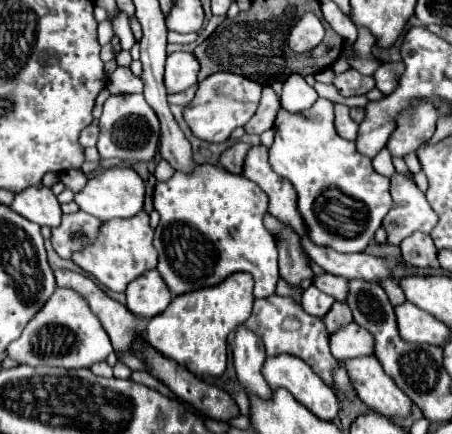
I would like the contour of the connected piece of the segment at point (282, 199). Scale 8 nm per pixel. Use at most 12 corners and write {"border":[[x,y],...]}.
{"border":[[252,147],[244,177],[270,199],[270,215],[304,237],[296,191],[268,163],[268,149]]}

